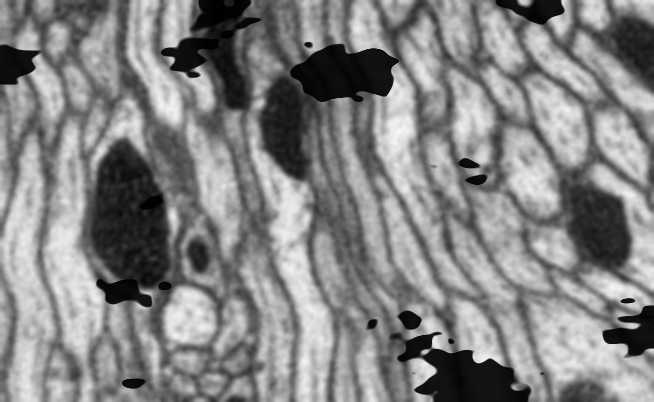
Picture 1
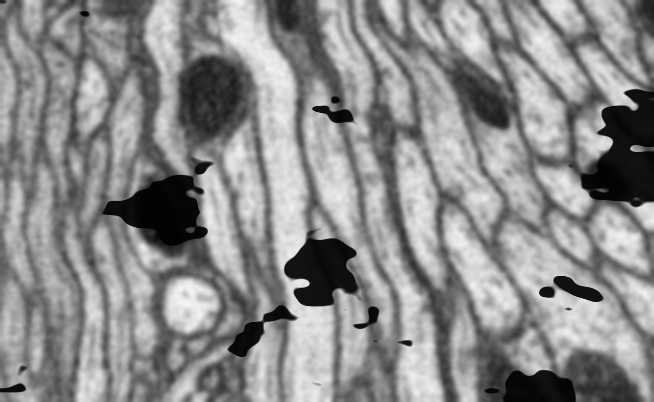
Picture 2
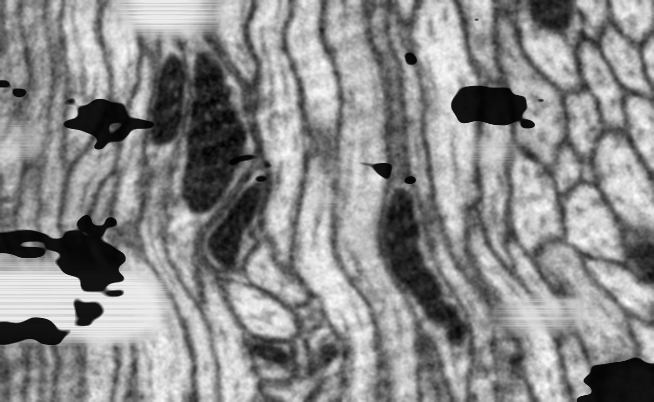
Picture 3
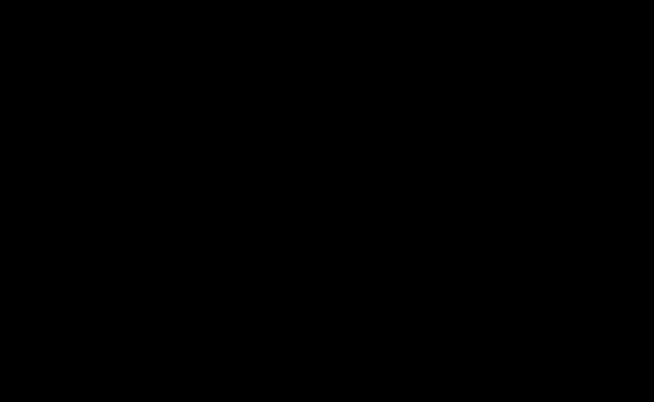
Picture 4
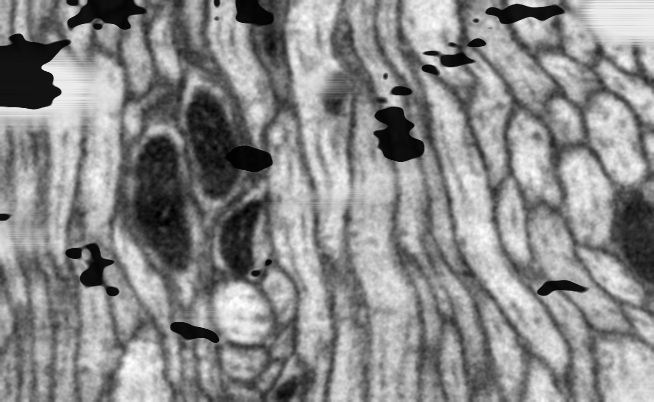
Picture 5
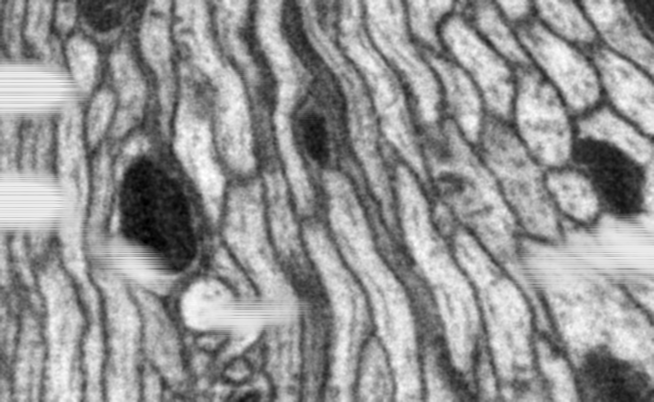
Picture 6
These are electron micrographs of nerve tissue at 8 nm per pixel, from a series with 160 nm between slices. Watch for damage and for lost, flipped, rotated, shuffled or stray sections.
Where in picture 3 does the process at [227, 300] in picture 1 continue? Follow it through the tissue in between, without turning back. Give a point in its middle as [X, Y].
[262, 271]

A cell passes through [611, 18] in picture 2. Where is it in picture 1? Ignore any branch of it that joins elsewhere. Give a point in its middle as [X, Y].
[653, 119]

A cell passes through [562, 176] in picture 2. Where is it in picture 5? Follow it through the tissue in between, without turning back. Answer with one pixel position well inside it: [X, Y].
[605, 271]

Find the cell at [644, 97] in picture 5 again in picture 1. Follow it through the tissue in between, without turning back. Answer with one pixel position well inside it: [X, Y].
[535, 38]

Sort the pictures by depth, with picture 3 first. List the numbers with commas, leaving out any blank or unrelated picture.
3, 5, 1, 6, 2

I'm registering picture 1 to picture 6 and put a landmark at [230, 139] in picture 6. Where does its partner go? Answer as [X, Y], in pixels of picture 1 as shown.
[203, 143]

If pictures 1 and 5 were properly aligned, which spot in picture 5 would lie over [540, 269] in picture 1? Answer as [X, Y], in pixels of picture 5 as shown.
[577, 270]

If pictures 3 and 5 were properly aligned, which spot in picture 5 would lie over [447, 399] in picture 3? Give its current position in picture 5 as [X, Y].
[450, 400]

